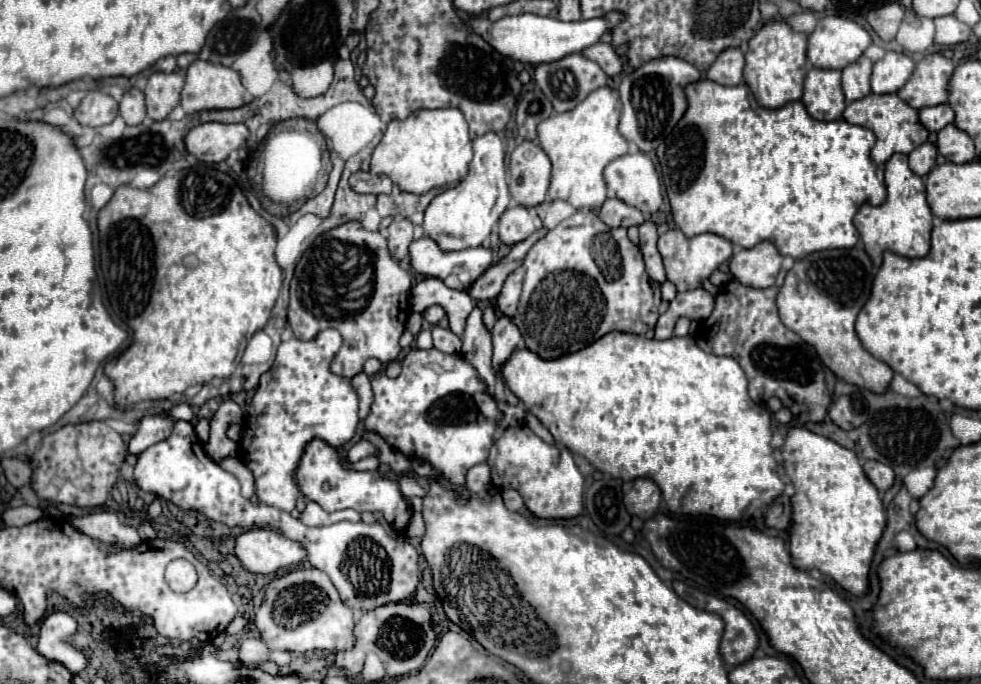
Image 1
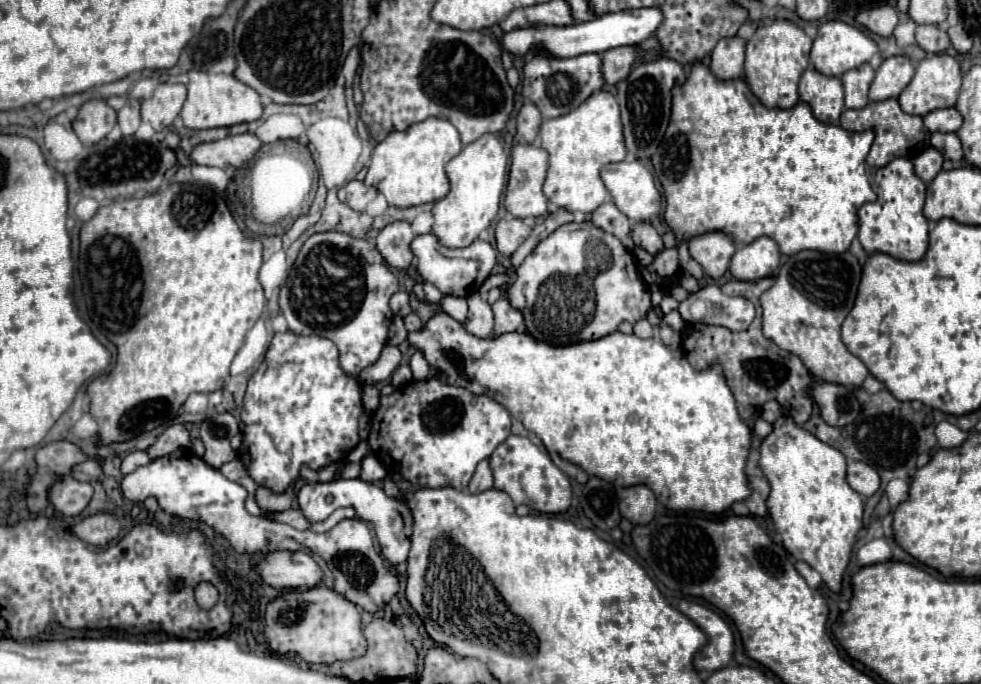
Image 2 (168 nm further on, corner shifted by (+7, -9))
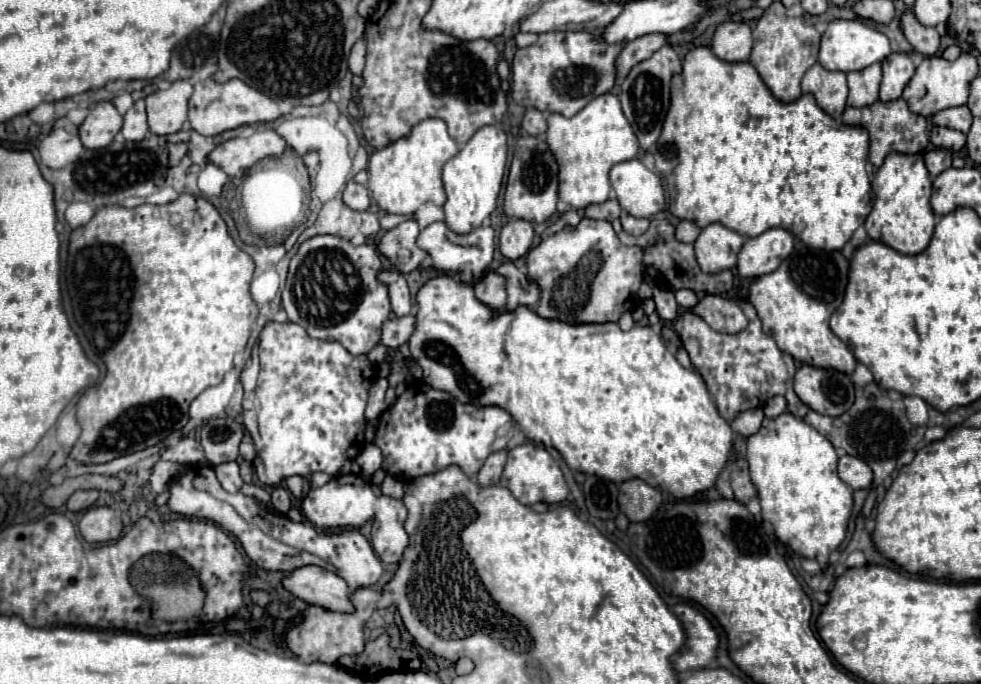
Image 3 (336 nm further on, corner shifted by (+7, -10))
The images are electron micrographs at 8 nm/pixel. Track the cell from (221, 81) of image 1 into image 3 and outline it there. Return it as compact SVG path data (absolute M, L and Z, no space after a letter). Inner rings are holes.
M204 79L194 85L194 93L190 97L188 121L190 121L192 129L198 131L200 135L218 135L228 129L236 129L236 127L250 125L250 123L268 123L268 121L278 119L280 115L282 115L282 111L278 107L278 103L274 103L264 93L248 87L246 83L242 83L238 79L222 83L222 85L218 85L212 79Z

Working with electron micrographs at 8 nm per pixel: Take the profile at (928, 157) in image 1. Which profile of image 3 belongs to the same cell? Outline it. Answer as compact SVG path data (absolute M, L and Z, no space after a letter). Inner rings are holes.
M944 149L928 151L928 153L924 153L924 157L926 157L926 167L930 169L932 177L940 175L942 171L946 171L952 165L952 153L944 151Z

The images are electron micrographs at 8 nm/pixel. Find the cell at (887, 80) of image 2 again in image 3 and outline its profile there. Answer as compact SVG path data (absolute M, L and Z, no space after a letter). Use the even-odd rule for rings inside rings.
M892 53L886 61L882 61L882 85L880 85L880 101L900 99L906 83L914 75L914 63L906 53Z

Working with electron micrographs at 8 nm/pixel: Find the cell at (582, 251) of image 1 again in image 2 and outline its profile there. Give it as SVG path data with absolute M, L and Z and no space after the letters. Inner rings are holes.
M570 222L560 226L526 256L522 266L516 269L516 276L516 282L508 286L506 294L512 308L520 310L524 316L524 332L534 340L548 342L552 346L604 338L616 332L624 320L636 324L652 310L651 291L638 276L634 256L616 236L594 228L592 222Z

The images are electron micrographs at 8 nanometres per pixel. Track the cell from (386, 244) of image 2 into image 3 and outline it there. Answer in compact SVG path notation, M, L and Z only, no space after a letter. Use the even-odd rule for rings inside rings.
M414 219L400 223L398 227L390 229L380 243L380 251L382 255L386 255L390 259L390 263L400 271L400 273L410 273L414 271L424 259L426 259L426 251L422 251L416 245L416 237L418 237L420 229L418 223Z

